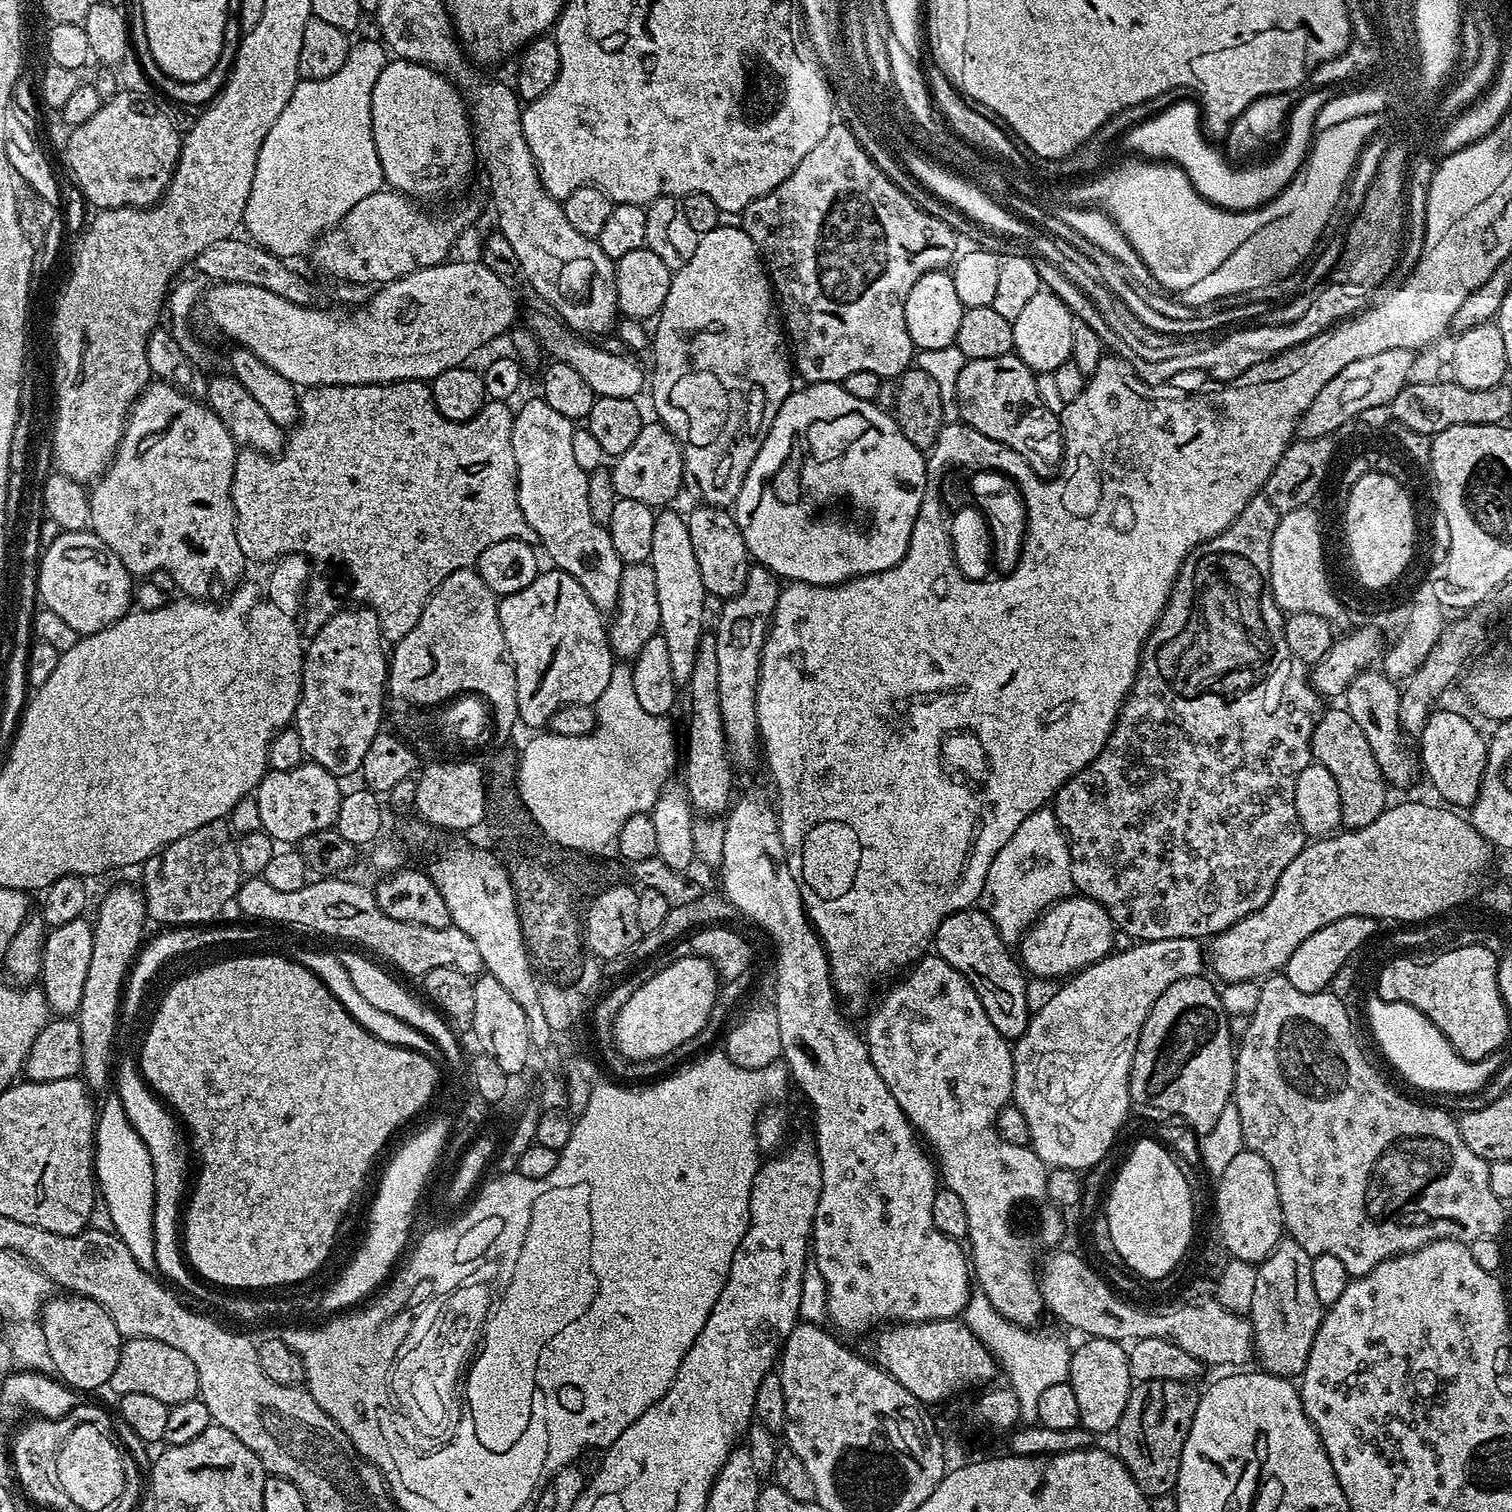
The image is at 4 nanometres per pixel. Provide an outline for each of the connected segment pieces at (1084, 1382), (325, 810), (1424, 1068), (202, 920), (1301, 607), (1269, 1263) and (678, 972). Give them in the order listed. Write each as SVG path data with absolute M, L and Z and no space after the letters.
M1097 1336L1083 1342L1085 1344L1078 1345L1073 1350L1072 1357L1069 1360L1067 1357L1066 1360L1066 1381L1073 1388L1075 1401L1078 1402L1079 1427L1094 1434L1112 1434L1122 1418L1122 1410L1126 1410L1126 1402L1134 1387L1128 1348L1119 1340L1107 1340Z
M303 762L294 769L269 770L254 793L259 827L273 841L284 846L299 845L306 834L329 831L336 823L342 795L340 784L337 777L311 762Z
M1372 998L1368 1004L1368 1024L1372 1027L1372 1036L1376 1039L1376 1044L1380 1047L1380 1052L1413 1084L1416 1088L1425 1088L1431 1094L1439 1094L1442 1092L1473 1092L1478 1090L1486 1083L1486 1076L1491 1075L1492 1069L1503 1060L1497 1052L1492 1052L1486 1058L1481 1060L1467 1060L1462 1058L1454 1050L1454 1046L1442 1034L1442 1030L1438 1030L1438 1026L1434 1026L1434 1022L1430 1022L1430 1018L1426 1018L1418 1010L1414 1010L1414 1006L1403 1004L1402 1002L1386 1002L1379 998Z
M215 820L206 826L198 826L198 830L190 830L190 834L182 834L182 838L170 842L160 852L155 852L149 860L144 861L142 865L142 871L144 871L142 891L144 893L144 901L147 904L149 921L155 922L155 920L157 920L157 922L160 923L160 926L208 926L208 923L210 923L227 904L231 905L233 901L235 901L242 883L242 877L245 873L238 862L237 837L235 835L232 836L231 830L228 829L226 825L227 823L225 823L224 820Z
M1312 506L1295 508L1282 518L1282 522L1278 522L1278 530L1274 530L1274 538L1270 542L1268 584L1281 612L1318 614L1323 620L1336 622L1339 616L1345 615L1346 609L1337 606L1324 582L1320 559L1326 555L1326 537L1321 532L1322 518L1314 509Z
M1291 1238L1281 1239L1272 1253L1260 1261L1257 1267L1258 1279L1254 1285L1254 1298L1246 1315L1252 1322L1255 1359L1257 1361L1260 1359L1259 1367L1269 1372L1271 1376L1299 1377L1310 1358L1310 1346L1314 1346L1314 1334L1318 1334L1318 1326L1326 1311L1325 1305L1318 1302L1318 1293L1314 1290L1314 1281L1310 1275L1311 1269L1312 1257Z
M690 955L686 958L675 958L672 964L665 963L642 986L632 988L632 1000L628 1000L628 1008L620 1012L620 1024L616 1024L616 1036L620 1036L620 1044L628 1056L644 1056L649 1062L655 1062L659 1056L668 1056L675 1048L684 1043L695 1041L700 1024L704 1024L704 1016L708 1016L708 1004L714 998L714 974L716 969L705 956Z

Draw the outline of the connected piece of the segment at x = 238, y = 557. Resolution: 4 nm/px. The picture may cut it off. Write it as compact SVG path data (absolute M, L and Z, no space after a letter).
M163 382L149 383L146 391L132 405L132 411L126 417L124 433L119 446L116 447L116 457L112 459L111 466L105 470L104 475L99 480L91 485L88 497L91 531L95 532L102 542L106 542L106 546L120 559L122 566L126 566L126 570L131 572L133 577L144 578L154 570L166 570L166 574L170 574L170 578L174 578L177 589L185 597L211 597L212 587L215 584L220 588L229 587L228 589L239 585L242 580L240 575L244 572L246 561L242 554L242 546L238 546L236 511L232 505L232 479L234 478L234 462L236 461L237 451L238 446L232 440L226 426L222 426L222 422L212 413L207 403L189 396L187 392L179 392L172 384Z

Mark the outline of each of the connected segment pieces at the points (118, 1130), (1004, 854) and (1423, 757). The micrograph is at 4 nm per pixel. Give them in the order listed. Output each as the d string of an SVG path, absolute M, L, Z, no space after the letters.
M115 1092L108 1095L97 1113L95 1152L97 1187L103 1205L104 1202L106 1204L111 1229L126 1244L138 1266L153 1273L157 1269L153 1236L153 1160L138 1132L130 1125L122 1100Z
M1045 806L1027 816L1022 826L1014 830L1010 842L998 850L994 862L990 862L979 903L992 919L1000 937L1005 942L1016 942L1041 912L1073 892L1068 838L1056 821L1055 811Z
M1443 710L1432 712L1425 728L1418 735L1420 752L1418 760L1422 772L1428 775L1432 788L1441 796L1443 803L1457 809L1467 809L1480 793L1484 767L1488 757L1488 740L1470 721L1465 713L1450 713Z

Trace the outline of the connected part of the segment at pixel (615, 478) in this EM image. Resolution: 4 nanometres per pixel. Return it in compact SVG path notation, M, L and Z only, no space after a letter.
M645 422L642 430L638 430L638 438L622 455L615 457L611 465L612 485L619 498L634 498L634 502L646 502L653 510L663 509L684 488L684 456L680 453L680 443L672 437L670 430L666 430L659 422Z

